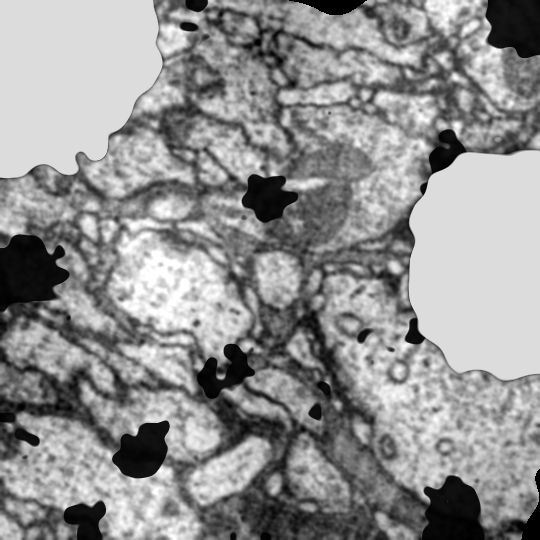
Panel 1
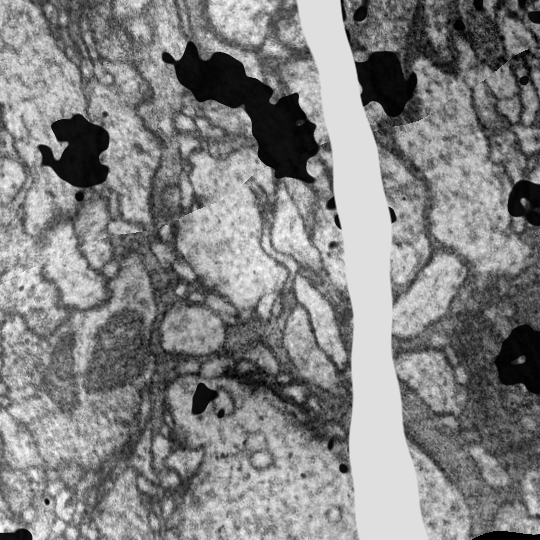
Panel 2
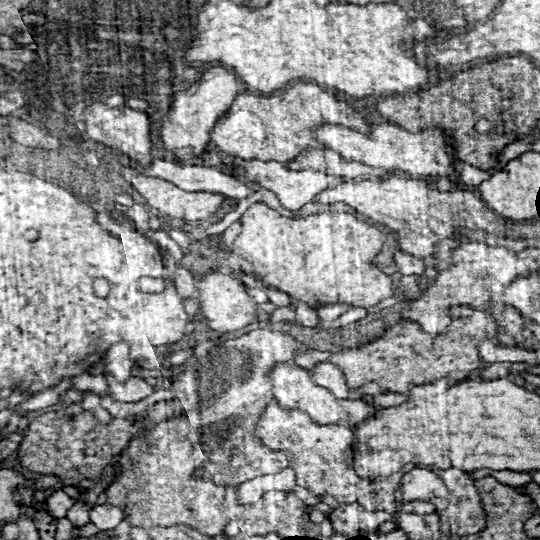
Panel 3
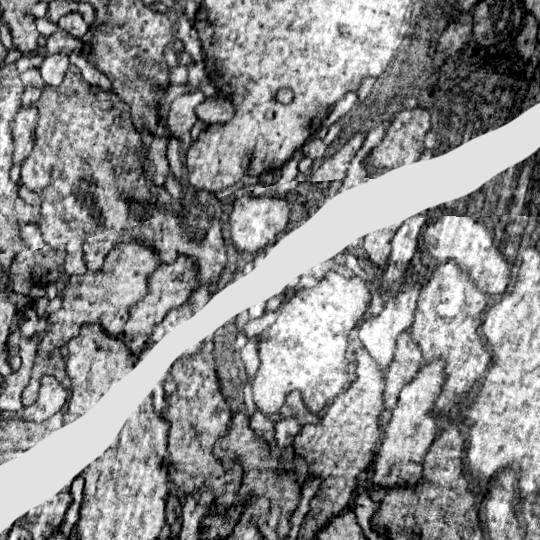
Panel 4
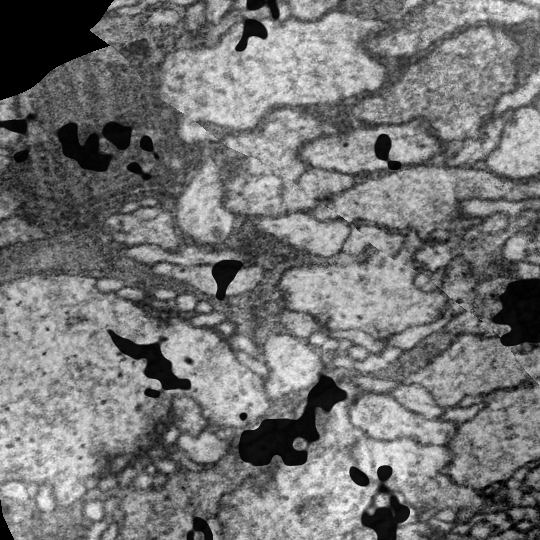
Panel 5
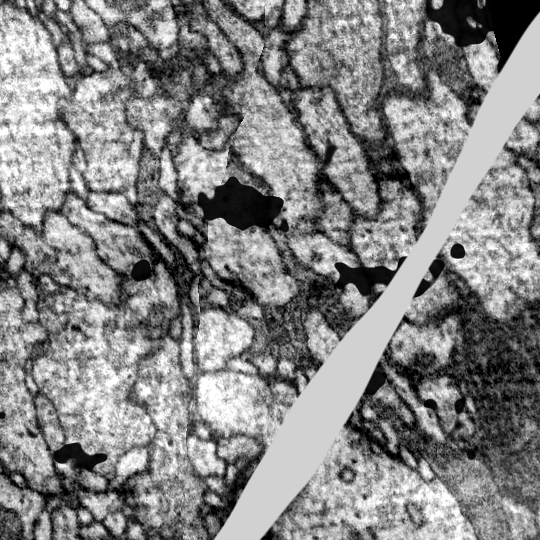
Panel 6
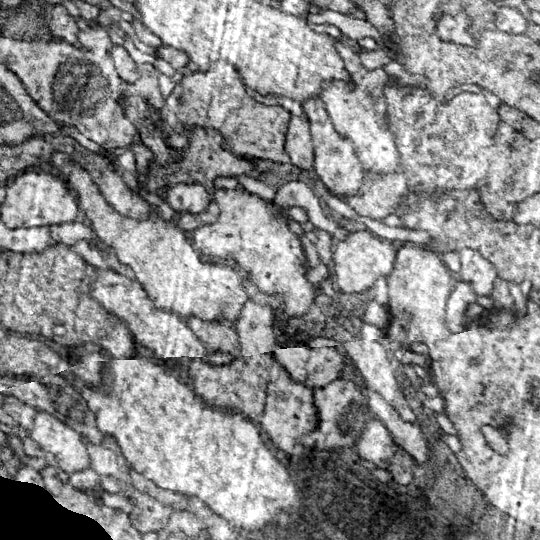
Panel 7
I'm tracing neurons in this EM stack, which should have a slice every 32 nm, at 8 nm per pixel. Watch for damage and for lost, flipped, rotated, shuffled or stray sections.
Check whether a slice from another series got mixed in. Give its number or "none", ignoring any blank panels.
none

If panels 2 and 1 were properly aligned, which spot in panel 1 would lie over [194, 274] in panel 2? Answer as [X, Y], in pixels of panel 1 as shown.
[226, 270]

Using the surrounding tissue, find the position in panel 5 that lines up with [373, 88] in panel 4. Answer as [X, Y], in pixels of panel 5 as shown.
[109, 276]

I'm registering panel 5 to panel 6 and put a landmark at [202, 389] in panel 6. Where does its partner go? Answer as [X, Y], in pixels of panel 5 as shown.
[256, 409]

